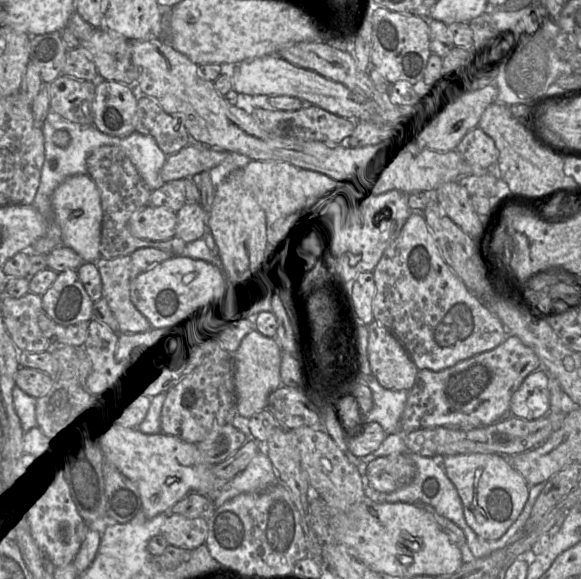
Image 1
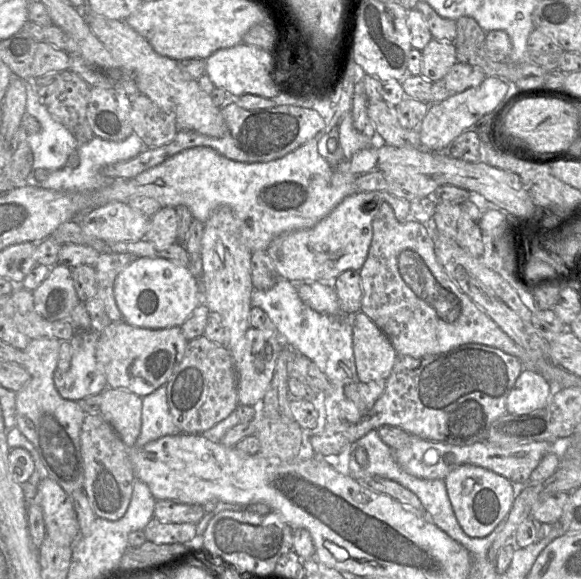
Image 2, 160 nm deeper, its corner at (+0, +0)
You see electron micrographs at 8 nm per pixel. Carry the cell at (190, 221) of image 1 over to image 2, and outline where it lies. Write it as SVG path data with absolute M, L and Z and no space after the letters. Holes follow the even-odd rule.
M162 207L150 217L148 230L143 239L162 250L177 242L179 218L175 208Z

